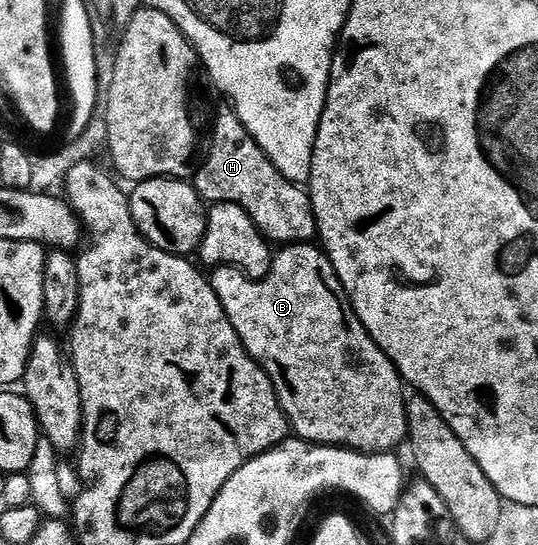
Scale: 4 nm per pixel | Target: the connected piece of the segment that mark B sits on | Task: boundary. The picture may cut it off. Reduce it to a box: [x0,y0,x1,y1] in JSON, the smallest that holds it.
[208,244,408,454]

